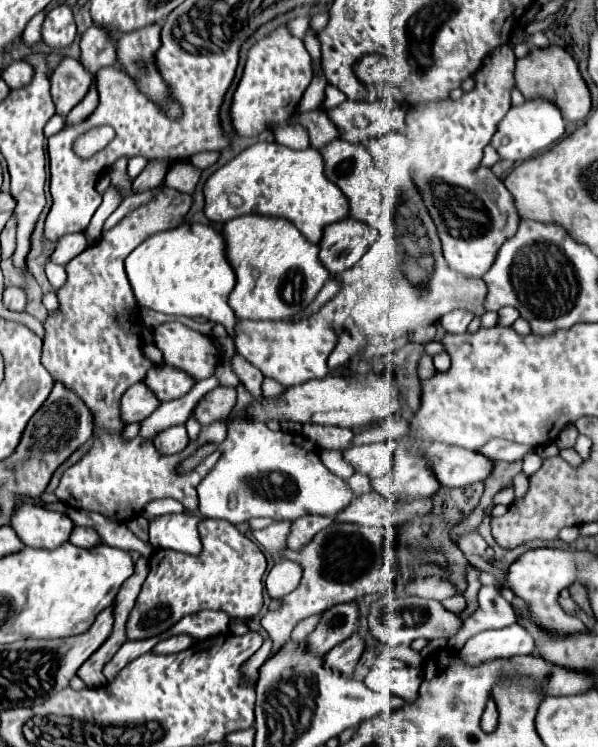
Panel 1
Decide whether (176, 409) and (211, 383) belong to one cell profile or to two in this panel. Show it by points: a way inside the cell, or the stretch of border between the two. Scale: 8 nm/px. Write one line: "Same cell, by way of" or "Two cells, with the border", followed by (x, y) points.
Same cell, by way of (188, 403)

